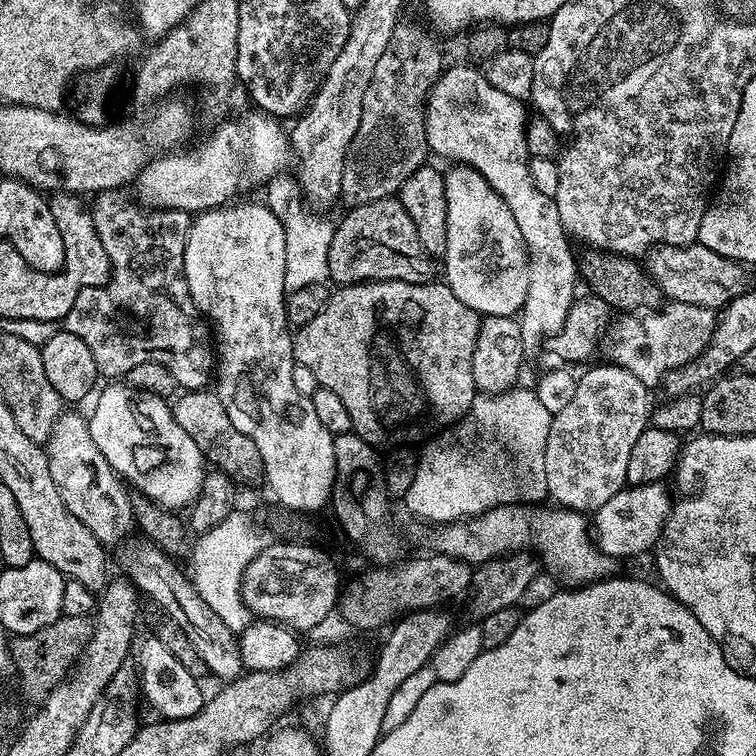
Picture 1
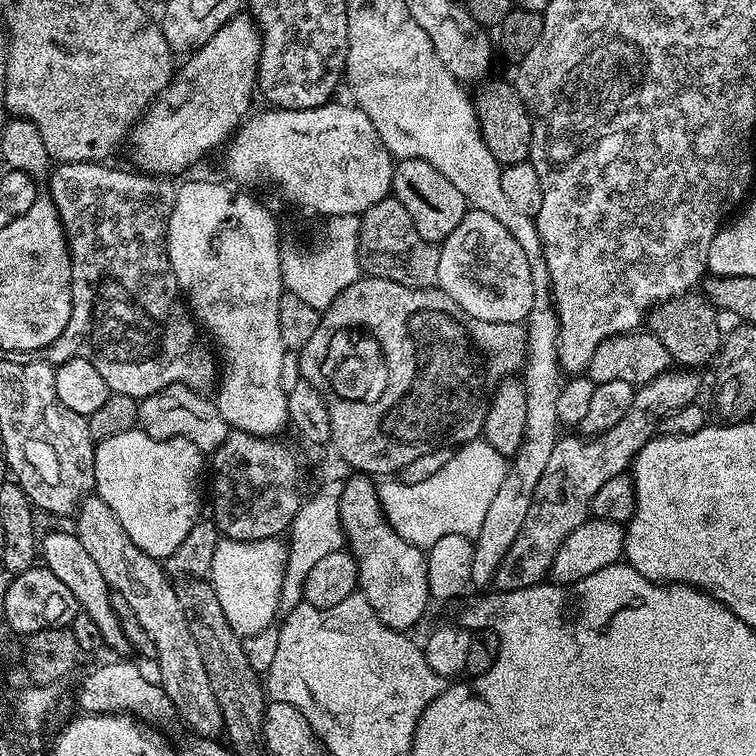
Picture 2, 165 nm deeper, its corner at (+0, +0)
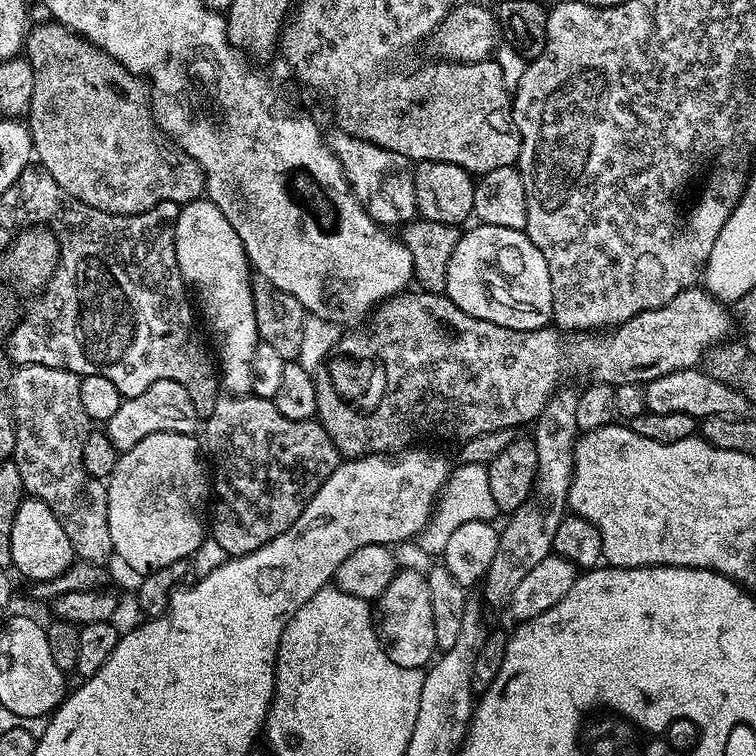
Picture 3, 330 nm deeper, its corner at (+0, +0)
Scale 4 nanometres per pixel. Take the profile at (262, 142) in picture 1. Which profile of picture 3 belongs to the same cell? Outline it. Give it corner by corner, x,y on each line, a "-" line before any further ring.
336,134
336,137
331,137
330,147
332,151
336,153
338,159
340,159
340,164
342,165
342,167
344,167
344,173
346,174
346,178
348,179
348,184
350,185
350,187
352,187
352,193
356,195
357,200
359,200
361,204
367,207
368,213
370,214
370,218
372,220
375,220
377,224
381,226
393,226
392,224
397,224
397,226
403,226
417,215
416,195
414,194
414,178
412,177
414,168
413,165
409,162
409,160
405,158
402,154
398,154
397,152
391,152
390,150
386,150
382,146
374,146
370,142
366,142
365,140
363,140
361,136
350,136
347,134

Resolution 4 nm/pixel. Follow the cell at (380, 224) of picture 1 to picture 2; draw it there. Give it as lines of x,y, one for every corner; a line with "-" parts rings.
390,194
382,202
370,206
370,210
360,216
360,267
367,275
386,278
407,288
434,288
437,287
439,257
439,247
422,238
418,230
414,230
414,222
410,222
406,206
402,206
402,202
398,202
395,196

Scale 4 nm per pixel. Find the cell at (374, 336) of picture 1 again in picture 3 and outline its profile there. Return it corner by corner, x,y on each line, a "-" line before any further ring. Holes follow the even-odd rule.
693,286
674,294
670,302
661,308
646,310
634,318
630,318
625,324
604,331
593,330
591,332
573,332
565,334
555,327
549,326
539,328
533,332
526,330
510,330
506,326
494,326
494,322
486,322
482,318
474,318
460,309
455,302
449,300
447,295
437,294
435,292
426,292
423,290
405,290
398,296
387,297
375,309
376,325
372,328
372,333
363,340
360,336
345,335
337,344
335,352
324,361
324,367
315,373
316,381
316,416
319,424
325,428
326,434
333,440
334,446
337,447
339,455
344,458
355,458
357,456
375,456
377,454
399,454
409,446
415,445
419,436
437,436
440,440
448,440
451,436
457,436
457,441
463,442
474,438
478,434
486,434
490,430
502,430
503,428
519,429
520,424
531,425
542,414
542,410
550,402
552,395
561,387
560,379
563,378
564,372
571,368
577,368
584,376
592,376
593,381
603,382
617,386
619,384
636,384
643,386
648,384
654,378
662,378
671,372
695,368
708,355
710,349
715,348
718,344
723,344
729,339
728,331
734,328
734,316
731,311
728,312
721,301
715,300
703,286
-
384,328
393,328
396,333
393,334
392,340
384,336

